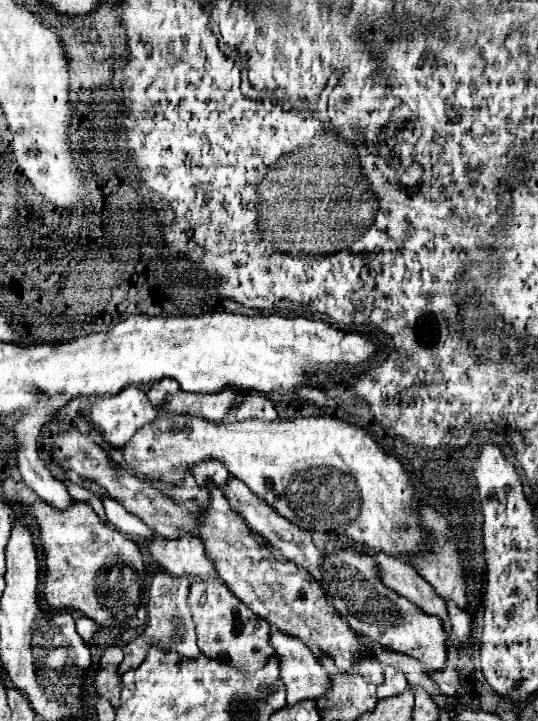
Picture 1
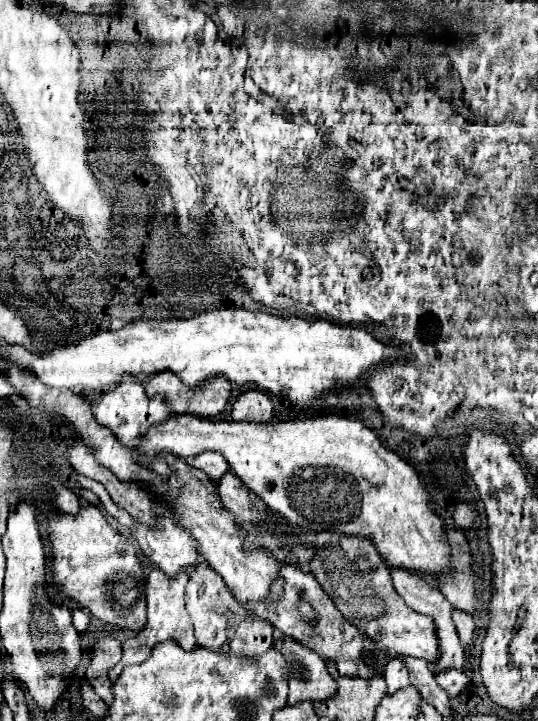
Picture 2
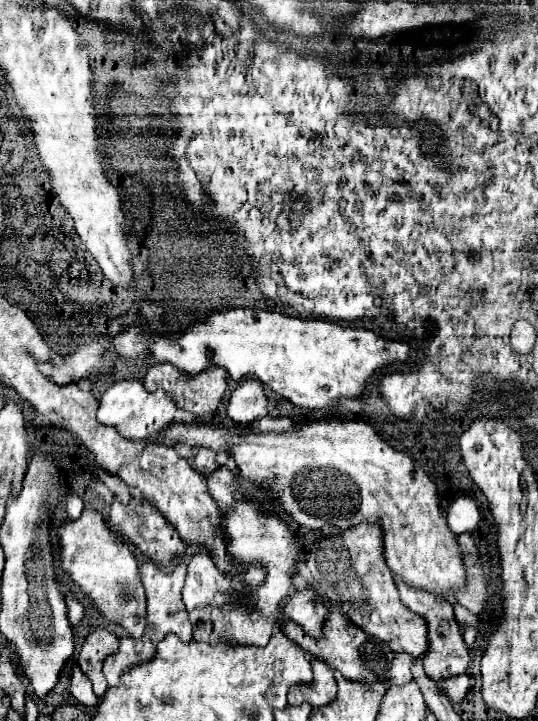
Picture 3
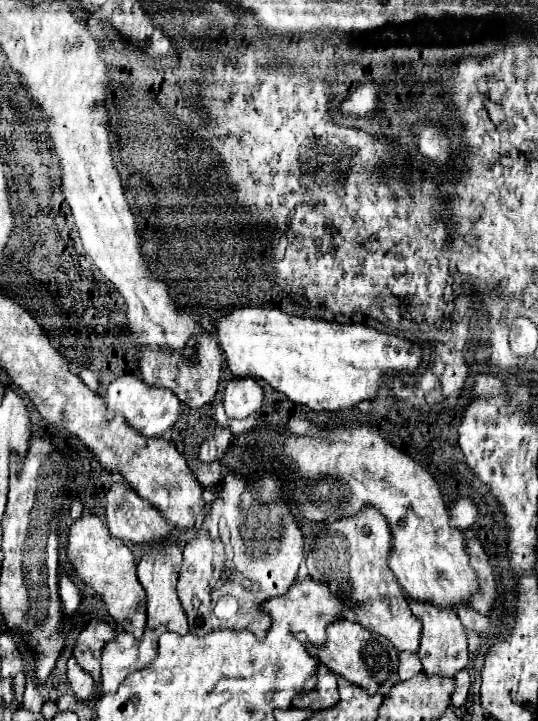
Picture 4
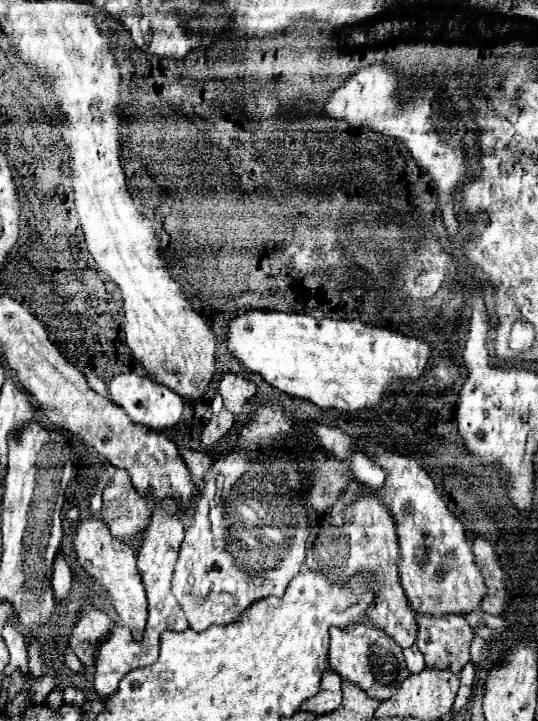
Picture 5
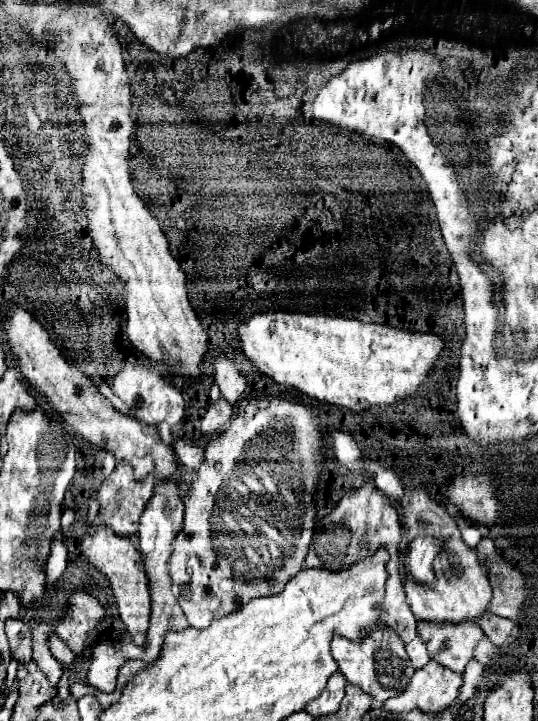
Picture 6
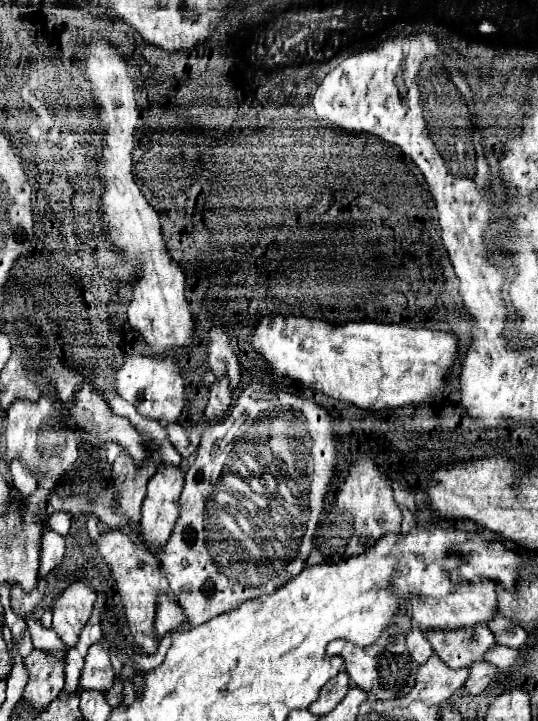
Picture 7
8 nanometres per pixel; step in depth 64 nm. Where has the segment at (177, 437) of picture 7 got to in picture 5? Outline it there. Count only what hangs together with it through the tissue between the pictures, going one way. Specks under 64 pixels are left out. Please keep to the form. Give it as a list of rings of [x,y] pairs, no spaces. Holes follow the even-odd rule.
[[[186,452],[184,462],[186,462],[186,466],[194,478],[204,480],[204,474],[212,468],[214,458],[210,458],[208,454],[202,454],[202,452]]]

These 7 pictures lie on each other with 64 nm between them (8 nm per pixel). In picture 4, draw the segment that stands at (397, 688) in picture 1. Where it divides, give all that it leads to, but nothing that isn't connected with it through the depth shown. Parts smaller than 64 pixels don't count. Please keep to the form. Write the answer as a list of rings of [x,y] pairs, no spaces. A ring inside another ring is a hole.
[[[400,652],[400,660],[398,660],[398,680],[410,680],[416,674],[420,674],[420,658],[412,652]]]

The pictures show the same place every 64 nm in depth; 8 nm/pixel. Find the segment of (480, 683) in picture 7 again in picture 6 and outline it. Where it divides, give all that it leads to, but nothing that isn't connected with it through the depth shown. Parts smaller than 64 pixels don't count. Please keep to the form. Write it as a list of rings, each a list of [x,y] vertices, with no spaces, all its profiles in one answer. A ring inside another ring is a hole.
[[[470,660],[468,666],[466,666],[466,670],[464,670],[464,674],[462,674],[464,682],[462,682],[460,694],[458,694],[458,698],[456,698],[458,704],[464,704],[468,698],[472,698],[472,694],[474,694],[474,690],[478,688],[482,676],[484,676],[484,666],[478,664],[476,660]]]

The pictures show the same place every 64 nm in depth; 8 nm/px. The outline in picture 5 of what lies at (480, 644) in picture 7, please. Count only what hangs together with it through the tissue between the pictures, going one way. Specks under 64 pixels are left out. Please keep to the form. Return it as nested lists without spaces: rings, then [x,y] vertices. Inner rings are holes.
[[[416,612],[416,620],[418,620],[418,648],[426,658],[426,668],[436,668],[436,670],[448,670],[458,674],[464,664],[470,660],[470,642],[472,642],[472,628],[468,626],[468,622],[458,616],[458,614],[424,614],[424,612]]]

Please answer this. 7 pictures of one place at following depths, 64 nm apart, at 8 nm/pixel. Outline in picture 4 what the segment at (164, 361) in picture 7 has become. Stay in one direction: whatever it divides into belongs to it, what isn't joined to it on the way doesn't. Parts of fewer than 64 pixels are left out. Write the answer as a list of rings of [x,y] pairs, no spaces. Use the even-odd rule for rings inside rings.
[[[124,374],[108,386],[104,394],[104,404],[106,404],[106,420],[122,416],[130,428],[148,438],[162,438],[162,434],[170,426],[174,426],[182,408],[182,404],[176,400],[176,396],[172,396],[172,392],[168,392],[166,388],[148,388],[148,384],[144,384],[140,378],[132,374]]]

